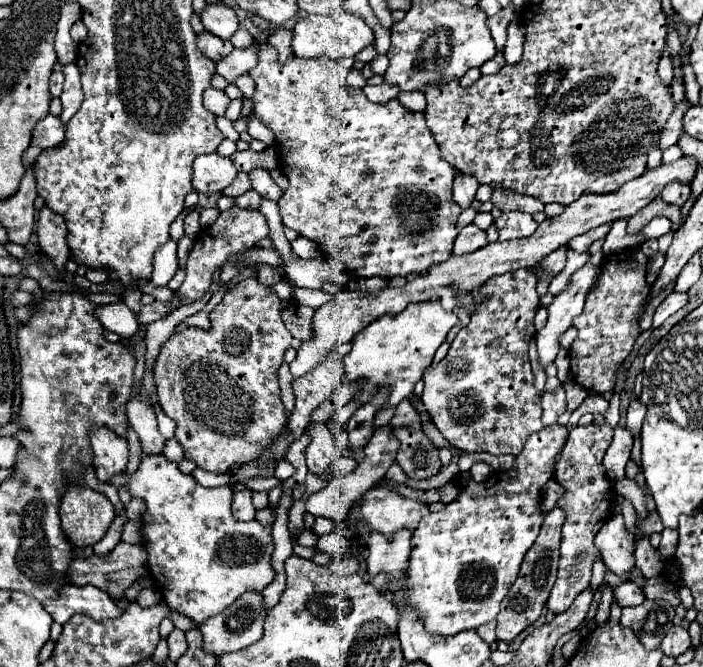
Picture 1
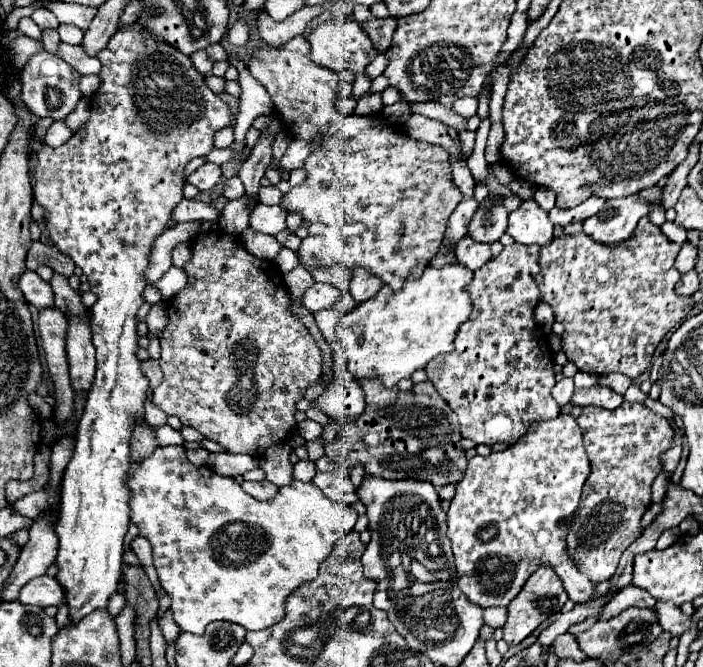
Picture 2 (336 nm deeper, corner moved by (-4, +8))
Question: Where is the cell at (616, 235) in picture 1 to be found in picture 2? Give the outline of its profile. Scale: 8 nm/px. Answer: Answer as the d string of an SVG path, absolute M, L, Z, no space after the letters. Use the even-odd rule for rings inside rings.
M664 222L662 226L660 226L660 230L662 230L662 234L668 238L668 240L672 240L672 242L676 242L676 244L682 244L684 240L686 240L686 230L680 226L680 224L676 224L676 222Z

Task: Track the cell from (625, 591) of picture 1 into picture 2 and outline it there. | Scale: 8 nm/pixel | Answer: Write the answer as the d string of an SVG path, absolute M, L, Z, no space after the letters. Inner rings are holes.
M572 414L538 422L504 452L474 456L446 512L458 588L480 608L508 606L528 576L542 564L554 566L572 602L594 596L594 584L582 576L566 554L566 534L580 492L590 474L582 430Z

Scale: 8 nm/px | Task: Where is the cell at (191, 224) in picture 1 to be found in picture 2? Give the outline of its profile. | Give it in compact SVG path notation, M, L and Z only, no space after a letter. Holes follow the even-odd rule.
M182 242L182 244L178 244L178 246L174 248L174 252L172 252L172 262L174 262L174 266L182 268L188 260L190 260L190 244L188 244L188 242Z

